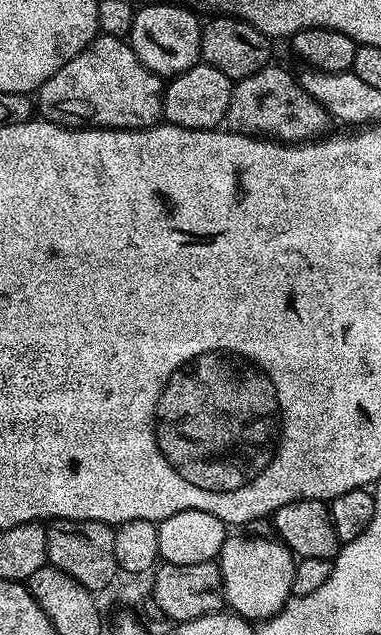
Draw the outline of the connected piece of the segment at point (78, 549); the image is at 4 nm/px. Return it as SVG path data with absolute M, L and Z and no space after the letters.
M53 519L46 527L48 563L62 569L74 581L93 593L104 591L118 573L114 557L115 530L102 521Z

